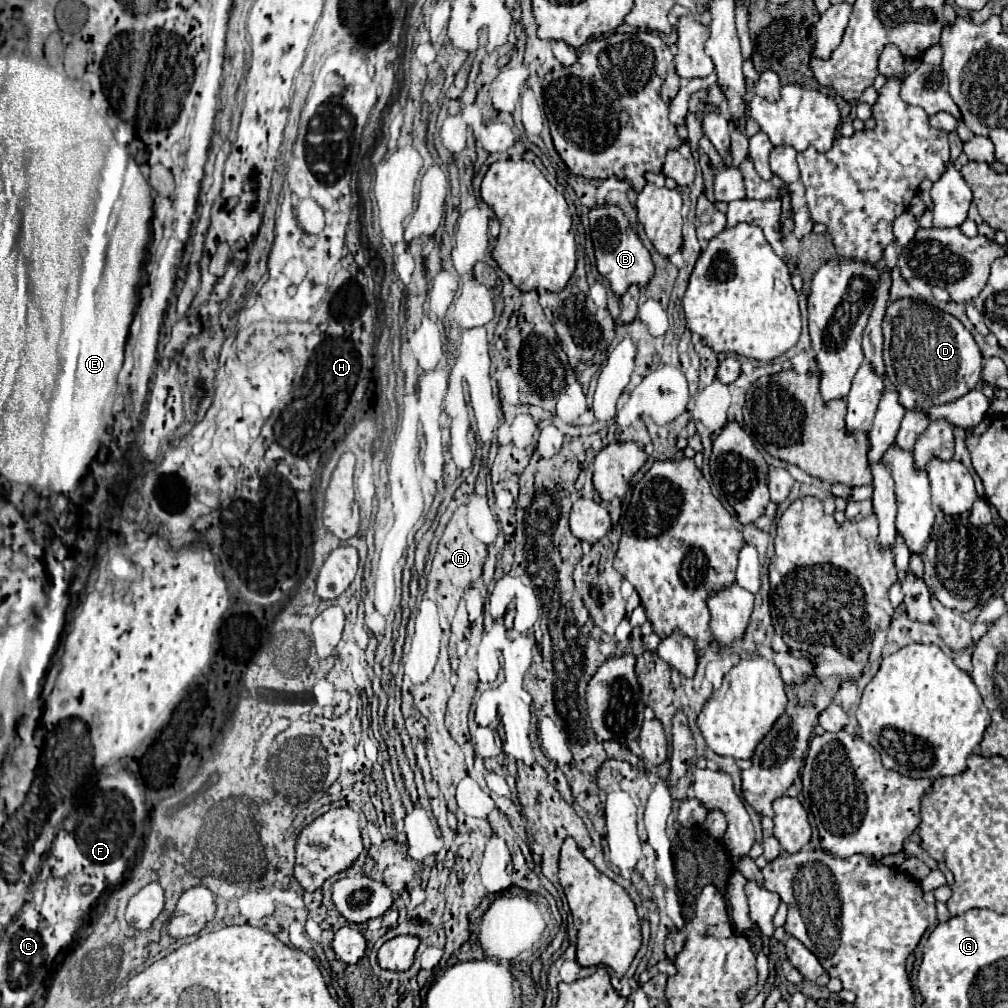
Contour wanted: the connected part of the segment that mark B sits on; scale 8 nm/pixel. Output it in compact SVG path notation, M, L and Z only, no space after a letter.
M604 206L594 208L590 212L590 234L594 244L594 256L596 256L596 268L600 276L604 276L610 282L610 290L616 296L622 296L632 284L644 286L648 280L652 280L652 260L646 246L640 242L638 234L630 228L626 216L618 206Z

